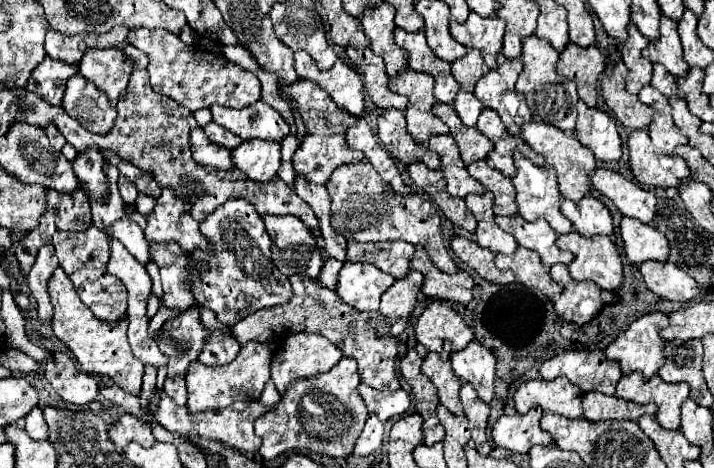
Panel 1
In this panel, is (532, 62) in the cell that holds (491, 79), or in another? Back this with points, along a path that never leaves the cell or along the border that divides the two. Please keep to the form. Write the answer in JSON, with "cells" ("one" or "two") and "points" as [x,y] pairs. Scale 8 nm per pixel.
{"cells":"two","points":[[520,58],[523,62],[523,70],[517,79],[515,89],[516,92],[524,96],[524,100],[526,100],[528,108],[531,110],[532,120]]}

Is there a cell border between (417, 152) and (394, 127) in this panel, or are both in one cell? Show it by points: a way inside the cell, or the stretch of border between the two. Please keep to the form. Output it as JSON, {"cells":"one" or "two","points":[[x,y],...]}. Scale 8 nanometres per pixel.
{"cells":"one","points":[[403,141]]}

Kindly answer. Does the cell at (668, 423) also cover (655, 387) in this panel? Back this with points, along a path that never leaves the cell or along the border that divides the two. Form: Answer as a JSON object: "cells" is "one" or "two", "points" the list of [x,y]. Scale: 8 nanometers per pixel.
{"cells":"one","points":[[668,404]]}

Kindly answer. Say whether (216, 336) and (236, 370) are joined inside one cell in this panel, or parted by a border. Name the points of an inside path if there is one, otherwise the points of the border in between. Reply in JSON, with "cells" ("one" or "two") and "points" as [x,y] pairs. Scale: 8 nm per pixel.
{"cells":"two","points":[[198,360],[203,365],[207,365],[207,367],[219,368],[234,361],[242,346]]}

